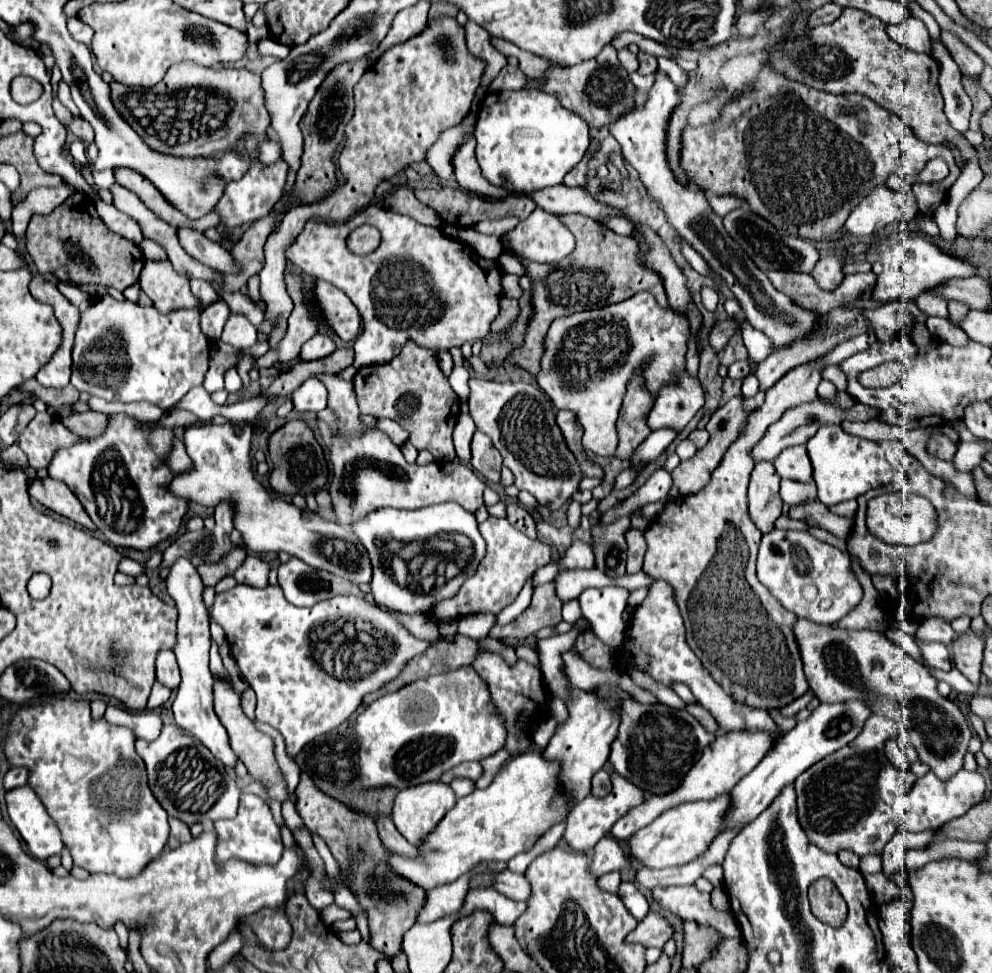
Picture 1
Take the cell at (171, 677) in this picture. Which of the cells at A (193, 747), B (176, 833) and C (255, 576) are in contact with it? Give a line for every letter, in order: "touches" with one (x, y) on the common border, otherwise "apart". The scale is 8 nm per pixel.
A: apart
B: apart
C: apart

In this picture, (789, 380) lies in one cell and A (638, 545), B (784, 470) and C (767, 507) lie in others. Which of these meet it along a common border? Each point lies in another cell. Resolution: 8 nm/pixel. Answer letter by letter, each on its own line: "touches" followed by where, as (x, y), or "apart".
A: touches (645, 551)
B: apart
C: touches (747, 502)

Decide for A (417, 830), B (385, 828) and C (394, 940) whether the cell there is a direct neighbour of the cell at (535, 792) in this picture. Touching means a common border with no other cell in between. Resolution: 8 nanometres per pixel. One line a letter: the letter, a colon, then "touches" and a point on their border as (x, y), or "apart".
A: touches (437, 823)
B: touches (407, 855)
C: touches (402, 876)

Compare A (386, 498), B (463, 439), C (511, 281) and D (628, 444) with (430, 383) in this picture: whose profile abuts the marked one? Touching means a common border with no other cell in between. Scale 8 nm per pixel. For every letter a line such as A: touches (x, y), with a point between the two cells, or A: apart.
A: touches (442, 461)
B: touches (452, 436)
C: apart
D: apart

